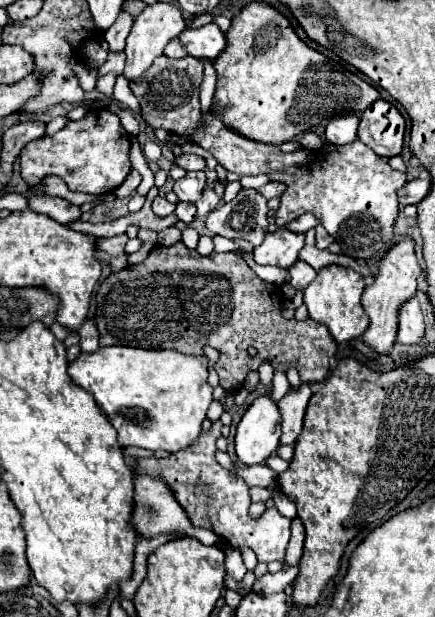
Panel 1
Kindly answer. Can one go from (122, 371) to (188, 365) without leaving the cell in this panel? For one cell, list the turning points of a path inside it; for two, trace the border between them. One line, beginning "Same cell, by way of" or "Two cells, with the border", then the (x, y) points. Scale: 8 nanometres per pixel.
Same cell, by way of (156, 381)

